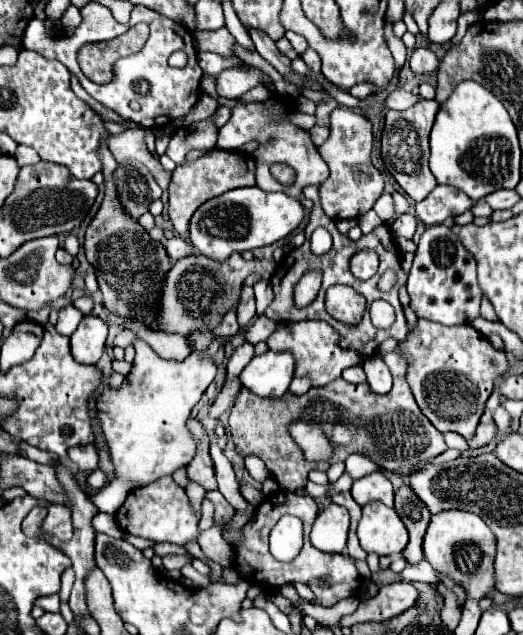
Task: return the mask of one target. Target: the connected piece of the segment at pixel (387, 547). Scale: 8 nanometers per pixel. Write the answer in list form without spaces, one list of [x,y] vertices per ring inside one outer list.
[[[383,502],[363,506],[357,536],[365,552],[375,552],[379,556],[397,556],[407,546],[405,524],[397,516],[395,508],[389,508]]]

